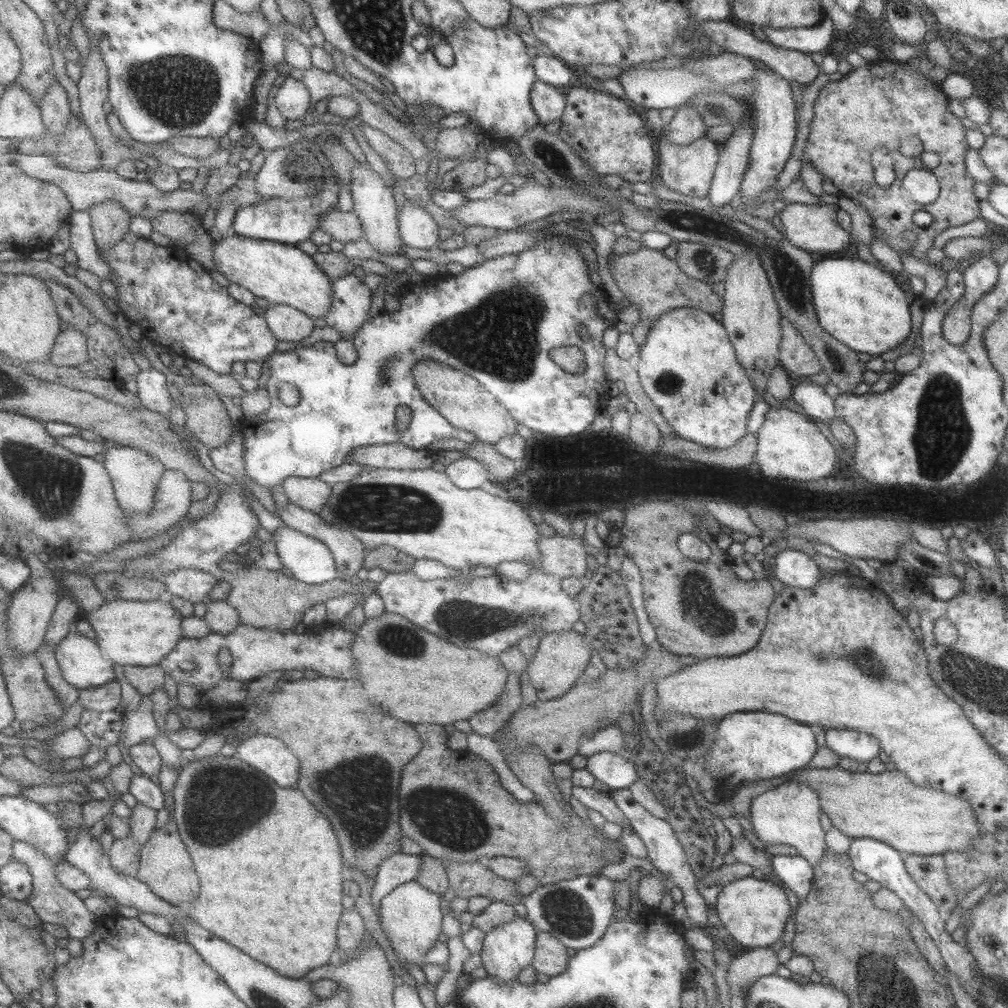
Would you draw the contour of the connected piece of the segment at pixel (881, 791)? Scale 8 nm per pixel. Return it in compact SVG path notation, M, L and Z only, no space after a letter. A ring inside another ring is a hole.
M838 765L832 768L798 769L788 778L788 782L806 784L818 796L821 812L827 815L832 826L841 834L851 838L874 838L898 850L902 854L943 854L947 851L965 850L982 830L975 820L973 811L962 798L945 794L941 790L931 790L924 786L915 786L906 776L897 770L881 771L871 774L866 770L860 773L842 769Z

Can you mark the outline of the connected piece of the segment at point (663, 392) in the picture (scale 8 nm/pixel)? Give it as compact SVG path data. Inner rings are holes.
M691 307L664 312L652 323L638 356L636 373L640 387L677 437L705 448L721 450L733 446L746 435L746 420L755 402L755 389L737 362L732 344L717 316Z

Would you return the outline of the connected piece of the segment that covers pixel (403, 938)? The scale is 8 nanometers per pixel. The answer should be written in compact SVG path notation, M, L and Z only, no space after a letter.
M416 880L402 884L380 902L380 923L386 938L390 941L400 965L406 970L407 964L420 966L424 954L437 942L437 934L442 930L439 896L423 887Z

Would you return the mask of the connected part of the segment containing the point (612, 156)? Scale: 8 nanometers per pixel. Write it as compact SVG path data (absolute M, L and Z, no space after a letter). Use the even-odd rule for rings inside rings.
M571 88L559 121L561 126L556 135L598 175L615 174L629 183L650 181L655 152L651 149L648 128L625 100L606 92Z

